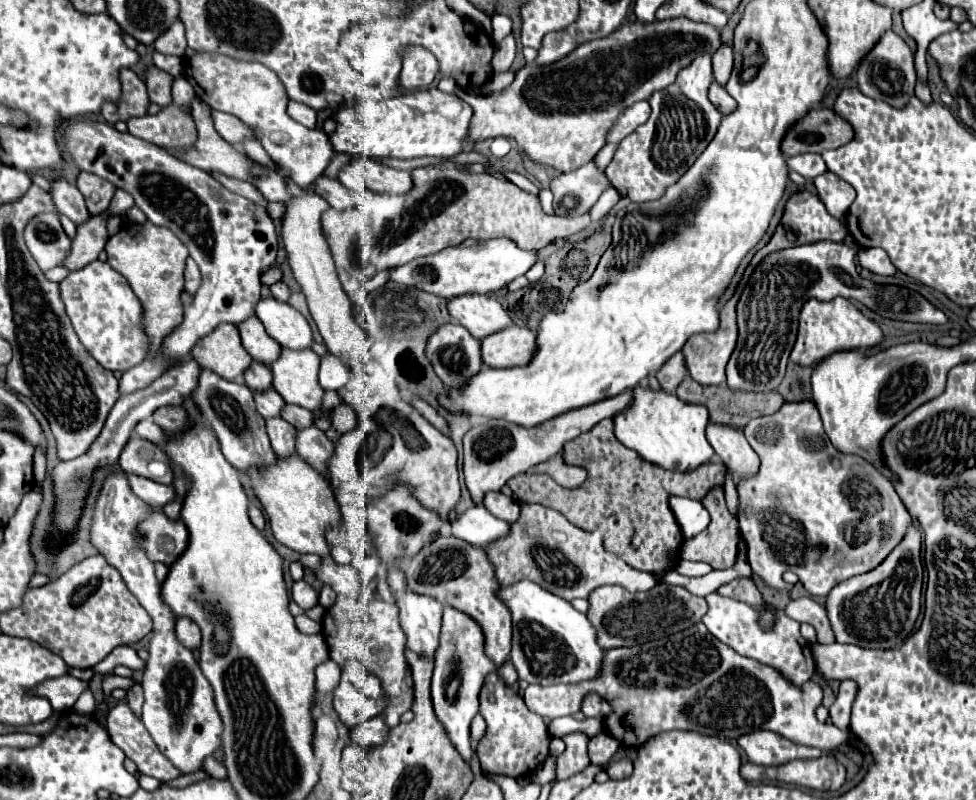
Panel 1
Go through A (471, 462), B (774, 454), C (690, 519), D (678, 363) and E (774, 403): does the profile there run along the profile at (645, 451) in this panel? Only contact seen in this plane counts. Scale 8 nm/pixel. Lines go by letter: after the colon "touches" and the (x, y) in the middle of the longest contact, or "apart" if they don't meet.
A: touches (629, 406)
B: apart
C: apart
D: touches (667, 391)
E: touches (695, 403)

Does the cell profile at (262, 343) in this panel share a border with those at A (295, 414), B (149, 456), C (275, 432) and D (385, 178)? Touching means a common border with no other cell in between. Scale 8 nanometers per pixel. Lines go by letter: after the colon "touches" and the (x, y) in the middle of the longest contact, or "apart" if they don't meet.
A: apart
B: apart
C: apart
D: apart

